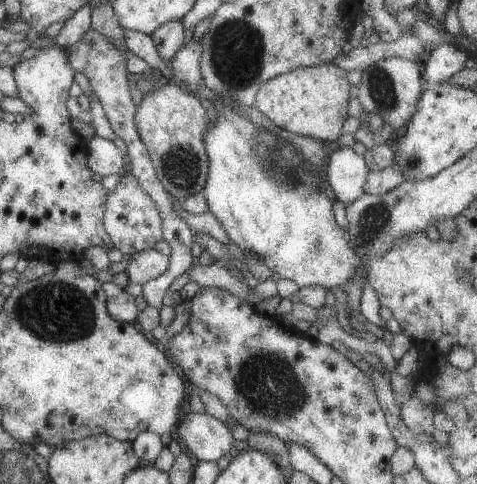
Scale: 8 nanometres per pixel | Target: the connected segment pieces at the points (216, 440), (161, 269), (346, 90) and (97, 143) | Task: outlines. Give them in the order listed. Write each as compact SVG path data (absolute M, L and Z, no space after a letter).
M185 410L174 435L196 460L216 462L230 453L234 438L220 419Z
M150 248L142 250L132 256L130 265L126 269L129 274L128 282L143 286L167 272L169 265L169 257L166 254L160 254Z
M332 62L293 69L266 82L257 93L253 107L281 130L318 141L336 141L343 134L344 122L348 118L351 88L348 74Z
M94 136L87 142L87 166L100 178L111 174L126 174L123 170L123 154L113 141Z

